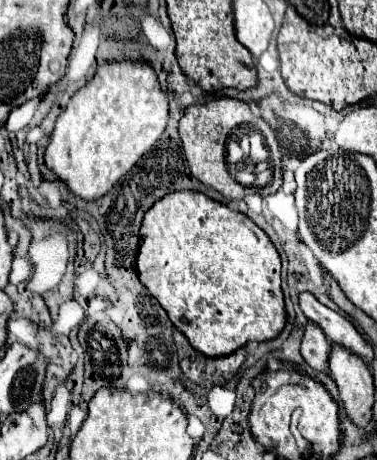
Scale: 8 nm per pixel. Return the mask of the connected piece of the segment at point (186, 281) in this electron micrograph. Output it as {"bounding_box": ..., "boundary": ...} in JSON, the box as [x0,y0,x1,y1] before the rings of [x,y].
{"bounding_box":[136,191,286,357],"boundary":[[[174,191],[174,193],[168,193],[166,197],[162,197],[162,201],[156,201],[146,211],[144,221],[142,221],[142,227],[140,227],[140,247],[138,247],[136,269],[138,269],[140,283],[158,299],[158,303],[164,307],[164,311],[168,313],[170,321],[174,323],[174,327],[178,331],[182,331],[186,335],[186,339],[190,341],[190,345],[196,351],[204,353],[206,357],[230,355],[238,347],[244,347],[246,341],[268,341],[268,339],[276,337],[282,331],[284,323],[286,323],[284,297],[282,297],[282,289],[280,289],[280,257],[278,257],[278,251],[272,245],[270,237],[258,225],[254,225],[244,213],[232,211],[226,205],[222,205],[222,203],[206,197],[204,193],[198,193],[198,191]]]}

